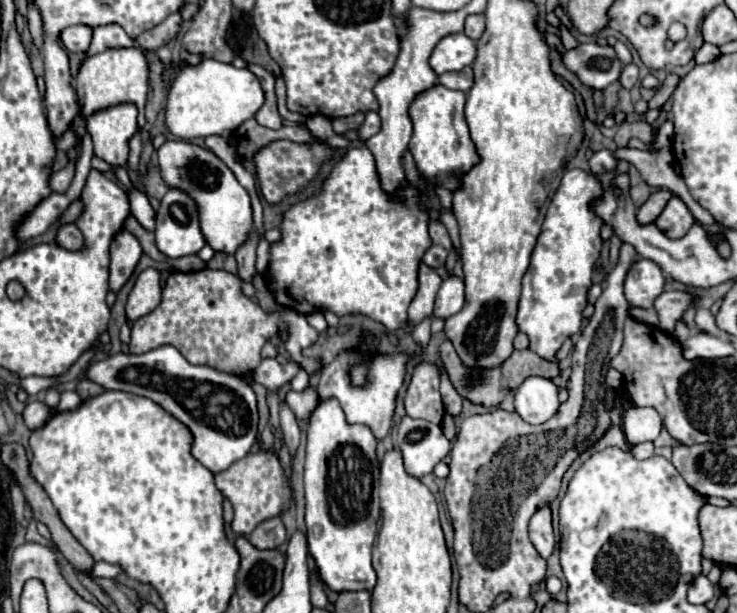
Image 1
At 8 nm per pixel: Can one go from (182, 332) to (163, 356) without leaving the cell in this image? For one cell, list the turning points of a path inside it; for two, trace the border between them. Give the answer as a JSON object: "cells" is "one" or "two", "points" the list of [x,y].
{"cells":"two","points":[[128,351],[134,355],[143,355],[148,353],[148,351],[163,347],[165,344],[171,345],[182,353],[188,363],[208,366],[222,371]]}

